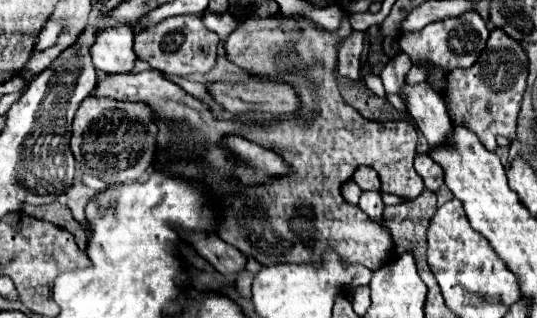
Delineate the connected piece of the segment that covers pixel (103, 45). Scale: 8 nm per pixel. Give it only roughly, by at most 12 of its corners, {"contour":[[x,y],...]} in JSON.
{"contour":[[134,24],[94,34],[90,56],[100,74],[134,68]]}

